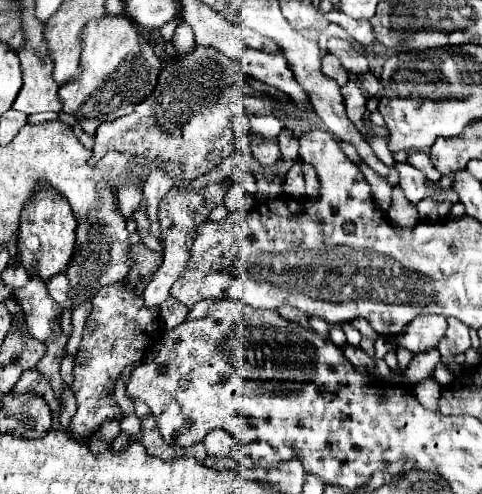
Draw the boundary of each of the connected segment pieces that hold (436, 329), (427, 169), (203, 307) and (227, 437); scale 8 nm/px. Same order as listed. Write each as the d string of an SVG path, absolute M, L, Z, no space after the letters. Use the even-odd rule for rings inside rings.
M421 315L414 318L404 332L398 334L396 344L410 354L422 354L438 346L446 334L446 318L442 315Z
M410 152L410 154L408 154L408 164L412 164L412 166L418 168L418 170L422 170L430 180L440 180L440 174L432 168L432 162L430 162L428 154Z
M202 300L196 306L190 308L186 320L196 320L196 318L204 318L210 312L210 306L214 306L214 300Z
M214 430L212 434L208 434L204 438L204 444L206 444L206 448L216 448L218 456L230 456L232 448L234 448L234 456L240 452L238 440L226 430Z

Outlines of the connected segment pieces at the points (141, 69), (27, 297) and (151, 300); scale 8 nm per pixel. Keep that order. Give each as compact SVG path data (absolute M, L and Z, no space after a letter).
M104 16L94 26L86 26L82 32L82 74L78 80L66 82L58 90L66 114L74 114L86 134L94 134L100 122L116 120L134 110L156 86L156 78L162 66L162 54L150 42L150 36L138 32L138 26L126 16Z
M30 278L30 282L14 292L14 298L22 306L28 322L28 330L34 338L46 342L50 334L56 334L62 324L62 308L52 300L46 290L46 284L38 282L38 278Z
M210 184L206 188L202 188L200 192L180 192L180 190L170 190L164 200L160 202L160 234L162 234L162 246L164 246L164 260L160 264L160 268L154 272L152 282L146 286L142 298L144 304L148 308L158 308L162 302L166 302L170 298L170 288L172 284L182 278L182 274L186 272L186 264L190 258L190 250L192 250L192 238L190 238L190 230L194 230L198 224L206 222L208 212L214 206L220 206L224 200L224 184Z

